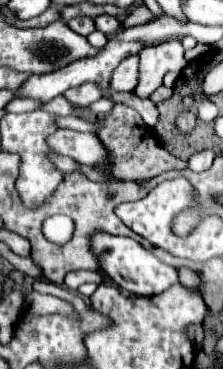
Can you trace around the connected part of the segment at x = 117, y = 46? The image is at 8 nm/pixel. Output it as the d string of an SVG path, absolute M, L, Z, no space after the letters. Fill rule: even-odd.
M111 38L107 42L105 48L101 48L95 56L89 56L89 58L81 58L81 60L75 60L55 72L47 72L47 74L35 74L31 76L27 82L21 84L19 88L19 96L29 96L29 98L37 98L37 100L51 100L55 96L61 96L65 90L69 88L75 88L83 82L99 82L103 88L107 88L107 78L111 76L111 70L127 56L131 54L139 54L143 50L145 42L139 42L139 40L133 40L133 42L125 42L125 40L115 40Z

